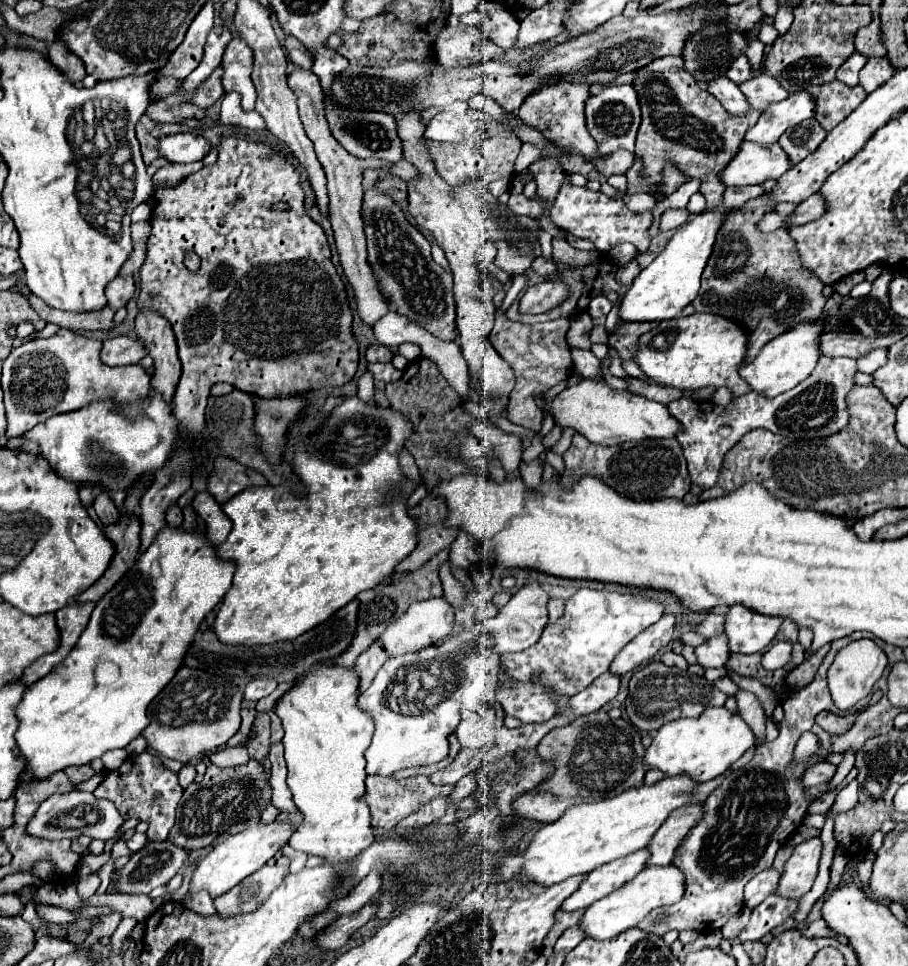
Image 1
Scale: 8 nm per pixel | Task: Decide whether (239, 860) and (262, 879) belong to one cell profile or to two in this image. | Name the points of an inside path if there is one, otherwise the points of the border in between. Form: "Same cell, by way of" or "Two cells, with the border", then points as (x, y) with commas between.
Two cells, with the border (214, 900), (230, 891), (230, 889), (233, 889), (238, 883), (241, 883), (246, 877), (255, 873), (264, 865), (267, 865)

